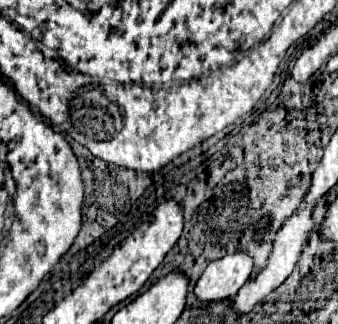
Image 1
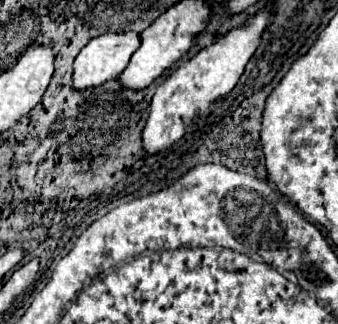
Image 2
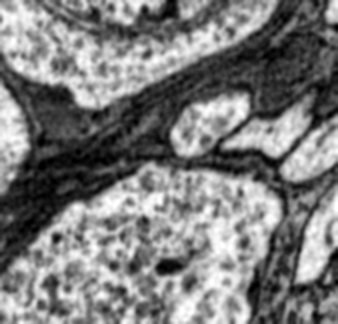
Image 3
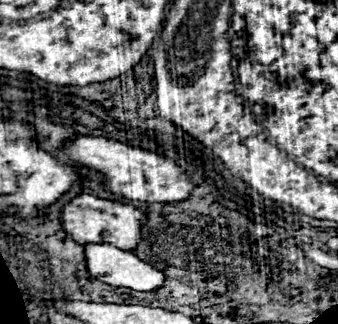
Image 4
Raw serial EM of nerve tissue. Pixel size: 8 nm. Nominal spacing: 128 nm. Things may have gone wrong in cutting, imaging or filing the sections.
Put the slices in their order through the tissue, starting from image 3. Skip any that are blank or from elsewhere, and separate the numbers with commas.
3, 4, 2, 1

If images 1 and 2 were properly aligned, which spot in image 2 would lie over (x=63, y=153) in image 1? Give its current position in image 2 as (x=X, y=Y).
(x=275, y=171)

